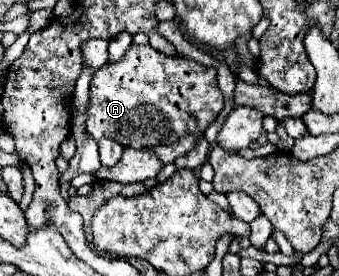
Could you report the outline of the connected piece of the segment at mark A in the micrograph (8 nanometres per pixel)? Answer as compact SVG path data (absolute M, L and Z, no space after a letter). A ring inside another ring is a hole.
M130 46L118 62L104 64L94 72L90 82L90 108L86 128L94 140L114 138L124 148L144 150L162 144L174 144L188 134L204 134L204 130L218 118L222 106L224 98L216 82L216 68L202 66L186 56L168 58L152 46Z

